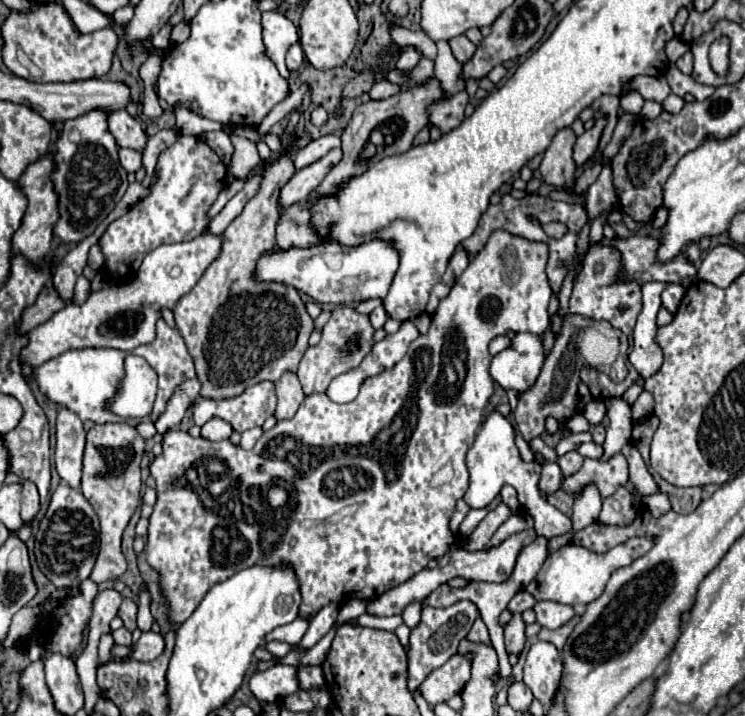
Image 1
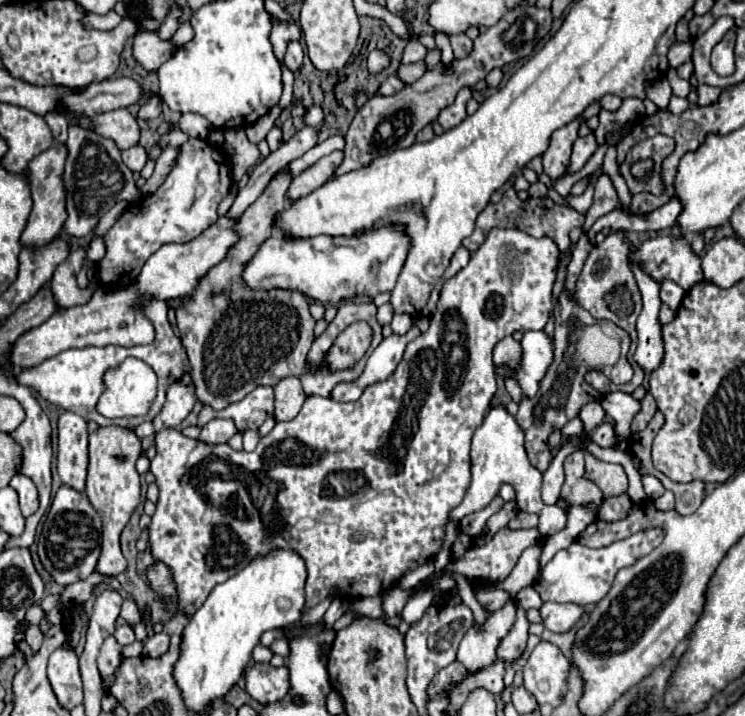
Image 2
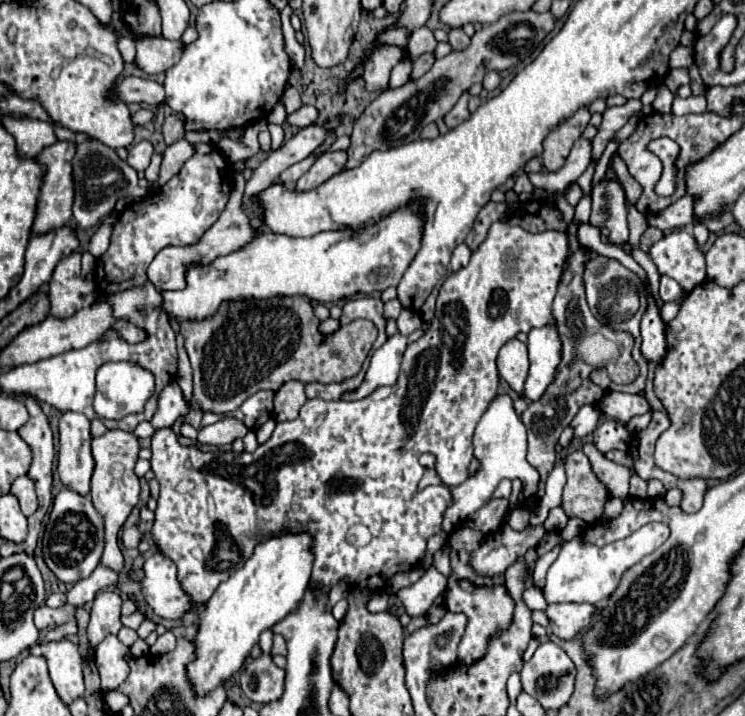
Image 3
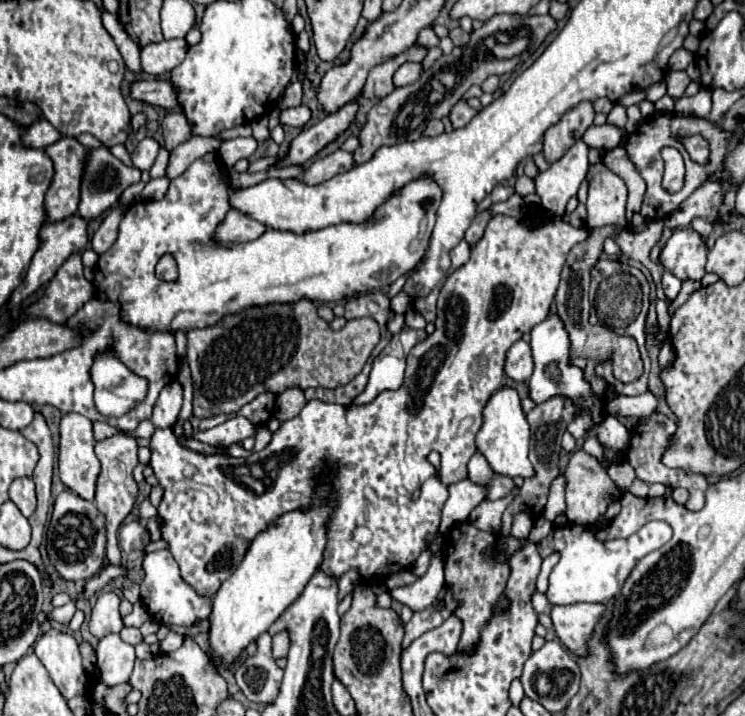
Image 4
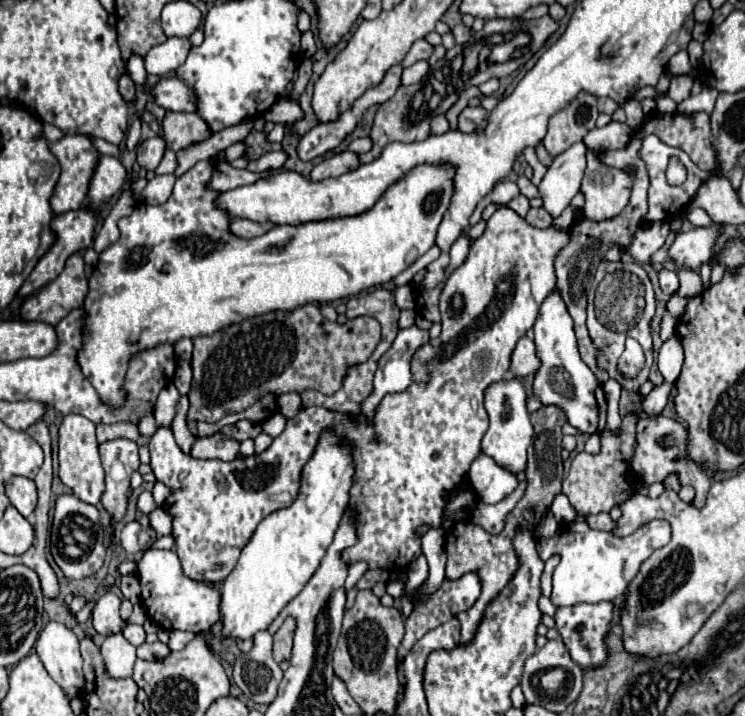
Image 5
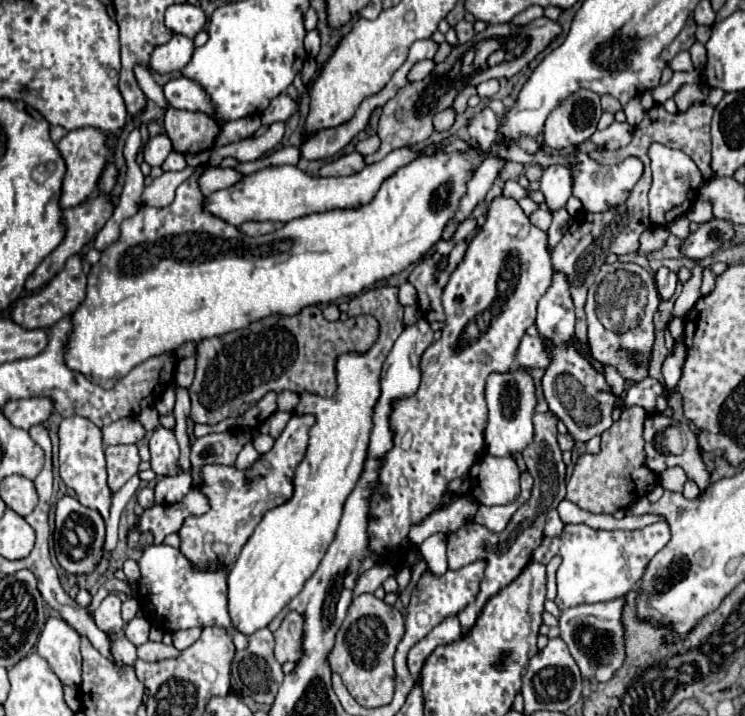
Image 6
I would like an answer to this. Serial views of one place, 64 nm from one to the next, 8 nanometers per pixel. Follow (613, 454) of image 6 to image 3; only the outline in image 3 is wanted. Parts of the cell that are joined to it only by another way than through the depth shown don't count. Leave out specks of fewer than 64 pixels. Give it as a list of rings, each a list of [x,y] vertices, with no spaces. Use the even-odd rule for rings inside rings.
[[[582,450],[572,452],[566,458],[566,476],[568,476],[568,482],[564,486],[564,502],[562,502],[562,508],[564,508],[566,516],[568,518],[580,518],[586,524],[594,524],[596,520],[600,520],[602,512],[604,512],[604,504],[608,502],[608,488],[594,474],[588,456]]]

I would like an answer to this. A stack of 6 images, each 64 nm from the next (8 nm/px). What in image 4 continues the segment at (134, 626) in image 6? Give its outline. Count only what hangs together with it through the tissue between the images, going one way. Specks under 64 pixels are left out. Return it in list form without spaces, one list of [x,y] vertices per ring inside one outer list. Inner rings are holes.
[[[122,628],[122,632],[120,632],[120,638],[124,640],[124,642],[128,642],[128,644],[138,644],[138,642],[142,642],[142,634],[140,634],[140,630],[138,628]]]

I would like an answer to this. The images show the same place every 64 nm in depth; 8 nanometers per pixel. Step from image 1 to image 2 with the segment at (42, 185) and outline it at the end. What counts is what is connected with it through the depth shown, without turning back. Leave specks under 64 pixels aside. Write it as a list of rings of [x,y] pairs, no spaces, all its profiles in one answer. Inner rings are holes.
[[[66,144],[52,146],[44,152],[40,152],[30,164],[28,164],[28,176],[32,184],[32,198],[34,198],[34,208],[32,216],[28,218],[28,228],[24,230],[24,246],[44,246],[48,244],[54,236],[62,232],[62,226],[68,218],[66,214],[66,186],[64,186],[64,164],[68,158],[68,148]]]

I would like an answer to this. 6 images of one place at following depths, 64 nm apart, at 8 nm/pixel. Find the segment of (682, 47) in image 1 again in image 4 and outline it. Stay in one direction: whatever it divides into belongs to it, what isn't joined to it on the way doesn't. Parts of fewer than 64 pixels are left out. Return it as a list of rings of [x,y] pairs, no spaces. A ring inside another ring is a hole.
[[[680,48],[680,50],[676,50],[676,52],[672,54],[672,58],[670,58],[670,70],[686,70],[692,60],[694,60],[694,56],[692,56],[688,50]]]

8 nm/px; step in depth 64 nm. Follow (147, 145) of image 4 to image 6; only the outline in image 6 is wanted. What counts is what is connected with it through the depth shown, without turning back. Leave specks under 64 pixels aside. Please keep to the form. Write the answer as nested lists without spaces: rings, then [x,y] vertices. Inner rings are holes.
[[[158,134],[144,146],[144,160],[150,166],[162,166],[170,152],[172,152],[170,138],[166,134]]]

